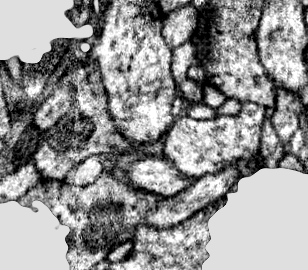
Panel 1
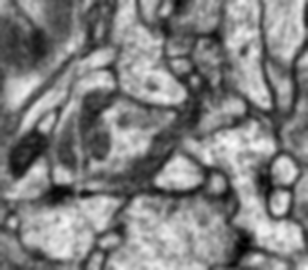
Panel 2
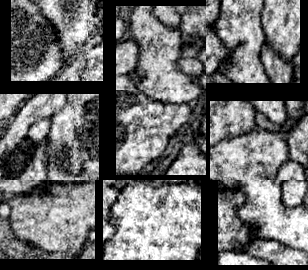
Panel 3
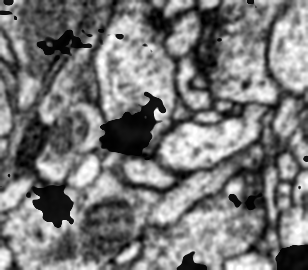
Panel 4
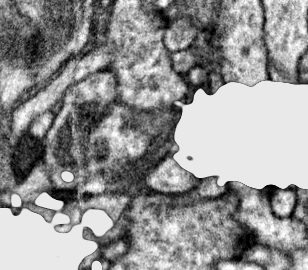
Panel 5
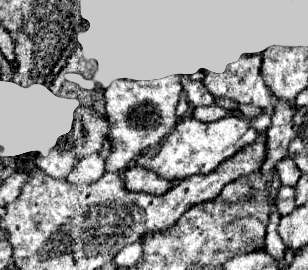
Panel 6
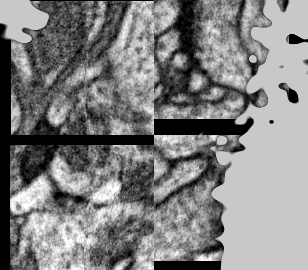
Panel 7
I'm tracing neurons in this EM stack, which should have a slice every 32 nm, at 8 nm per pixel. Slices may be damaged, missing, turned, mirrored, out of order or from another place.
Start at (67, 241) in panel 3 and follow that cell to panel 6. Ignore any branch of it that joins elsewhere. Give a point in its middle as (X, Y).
(56, 230)

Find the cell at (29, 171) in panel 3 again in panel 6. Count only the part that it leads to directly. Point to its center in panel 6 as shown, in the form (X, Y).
(10, 192)

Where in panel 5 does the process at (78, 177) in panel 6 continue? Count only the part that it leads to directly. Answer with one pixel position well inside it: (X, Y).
(96, 184)

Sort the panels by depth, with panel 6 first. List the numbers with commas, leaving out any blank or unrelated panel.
6, 4, 1, 7, 5, 2, 3

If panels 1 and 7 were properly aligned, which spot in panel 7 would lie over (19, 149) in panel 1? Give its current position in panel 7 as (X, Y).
(28, 158)

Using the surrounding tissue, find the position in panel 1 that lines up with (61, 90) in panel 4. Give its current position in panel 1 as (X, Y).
(63, 96)

